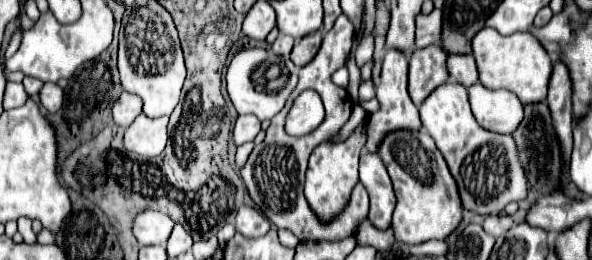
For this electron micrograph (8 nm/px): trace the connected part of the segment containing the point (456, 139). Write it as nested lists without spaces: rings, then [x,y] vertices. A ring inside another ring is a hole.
[[[449,55],[449,75],[455,83],[445,83],[435,89],[419,107],[423,127],[433,137],[437,149],[449,165],[457,181],[461,205],[477,215],[499,215],[511,201],[523,201],[529,195],[529,179],[519,159],[519,149],[513,135],[501,135],[483,129],[469,107],[467,89],[479,83],[479,71],[473,55]],[[461,83],[461,85],[457,85]],[[471,155],[471,159],[467,159]]]

